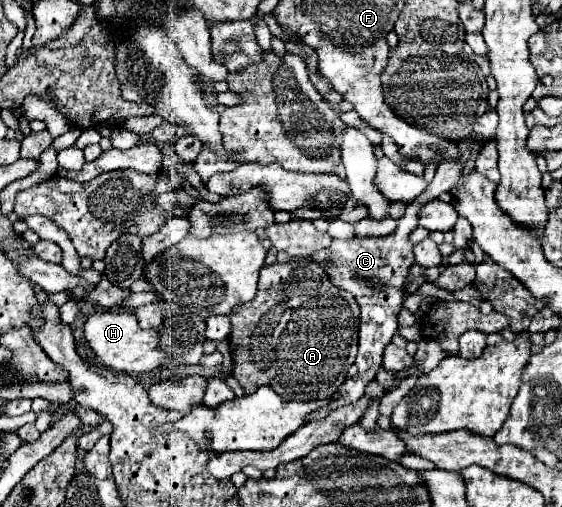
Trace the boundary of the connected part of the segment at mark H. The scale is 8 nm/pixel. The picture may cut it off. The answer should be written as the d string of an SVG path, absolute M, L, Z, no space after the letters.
M96 312L96 314L88 316L88 320L84 324L84 338L90 344L90 348L96 352L100 362L106 368L112 368L116 372L126 372L126 374L152 372L168 356L160 348L158 330L152 330L152 328L142 330L132 312Z

